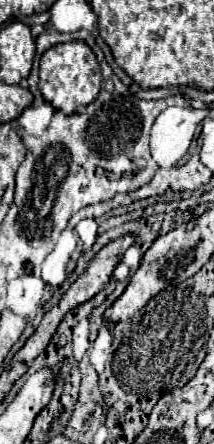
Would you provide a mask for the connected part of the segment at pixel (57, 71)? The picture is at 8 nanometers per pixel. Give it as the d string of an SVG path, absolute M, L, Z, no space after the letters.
M72 40L64 44L56 44L42 54L40 60L40 90L44 100L48 100L56 110L64 114L74 114L82 106L88 106L98 98L98 90L102 84L100 64L86 42Z

